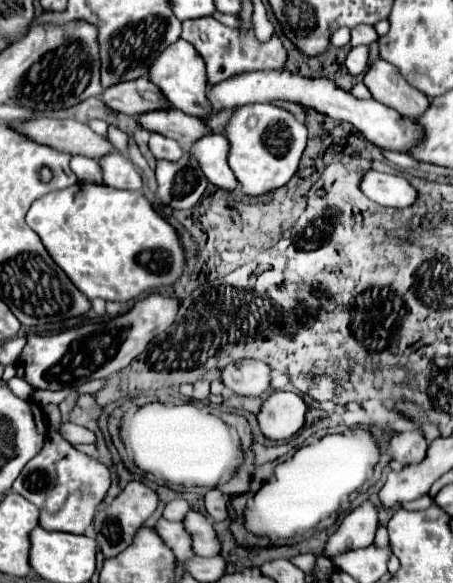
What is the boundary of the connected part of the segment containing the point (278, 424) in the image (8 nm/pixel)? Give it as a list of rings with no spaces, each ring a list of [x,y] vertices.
[[[272,392],[258,414],[258,422],[270,440],[286,440],[304,428],[306,410],[308,404],[300,394]]]

